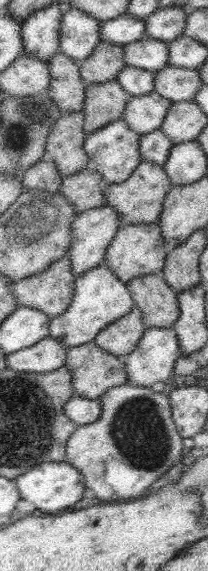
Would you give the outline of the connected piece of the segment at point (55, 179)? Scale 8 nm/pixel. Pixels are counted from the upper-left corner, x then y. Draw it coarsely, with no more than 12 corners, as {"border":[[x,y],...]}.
{"border":[[49,158],[20,173],[24,190],[62,188],[63,175]]}

